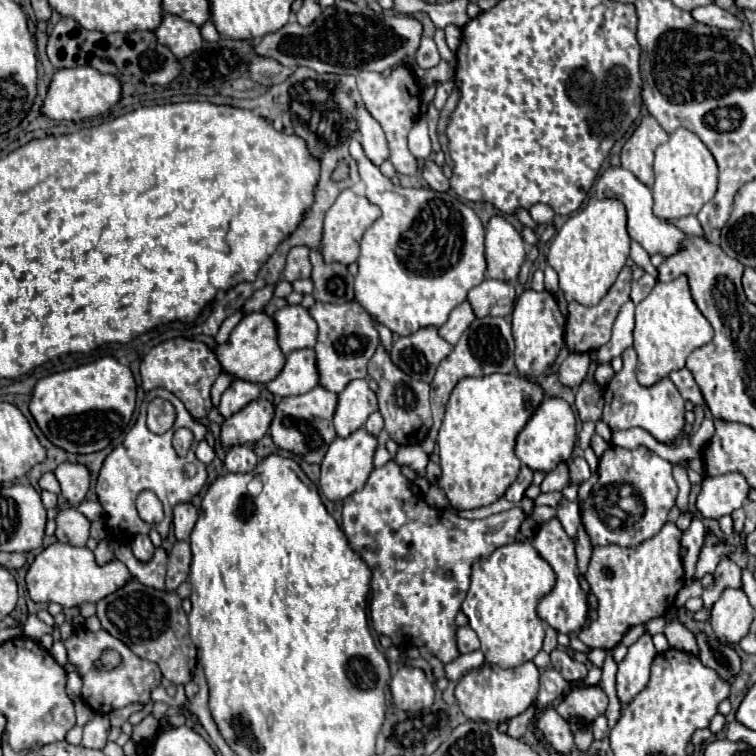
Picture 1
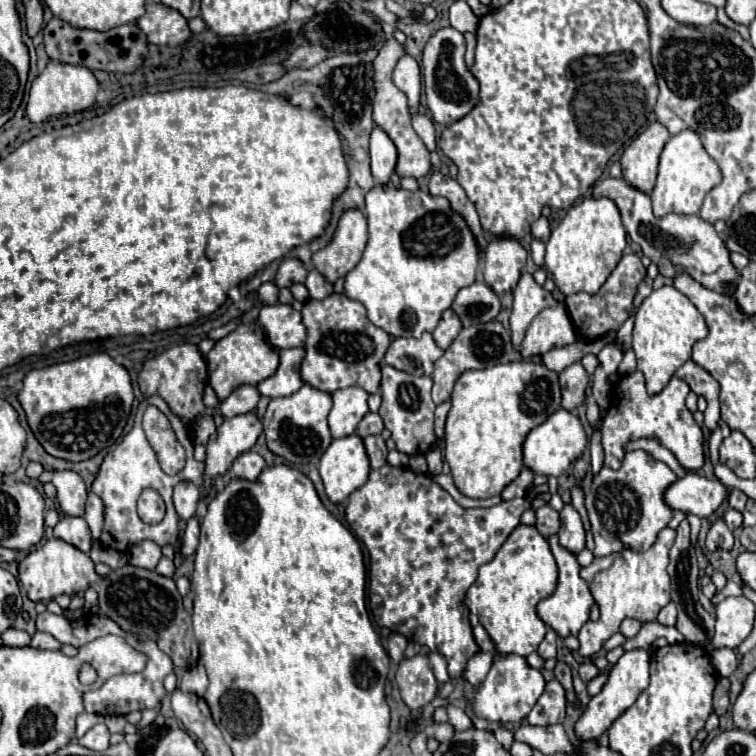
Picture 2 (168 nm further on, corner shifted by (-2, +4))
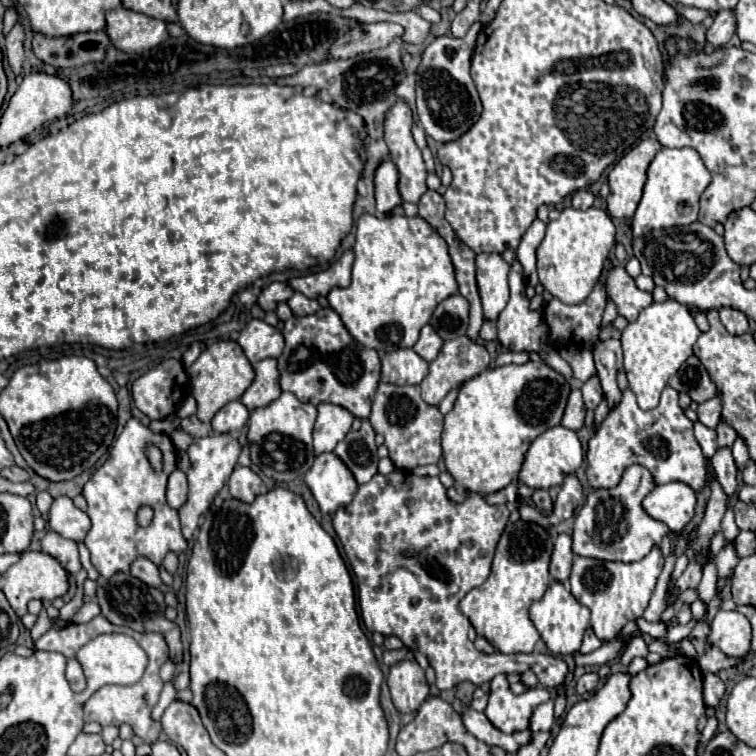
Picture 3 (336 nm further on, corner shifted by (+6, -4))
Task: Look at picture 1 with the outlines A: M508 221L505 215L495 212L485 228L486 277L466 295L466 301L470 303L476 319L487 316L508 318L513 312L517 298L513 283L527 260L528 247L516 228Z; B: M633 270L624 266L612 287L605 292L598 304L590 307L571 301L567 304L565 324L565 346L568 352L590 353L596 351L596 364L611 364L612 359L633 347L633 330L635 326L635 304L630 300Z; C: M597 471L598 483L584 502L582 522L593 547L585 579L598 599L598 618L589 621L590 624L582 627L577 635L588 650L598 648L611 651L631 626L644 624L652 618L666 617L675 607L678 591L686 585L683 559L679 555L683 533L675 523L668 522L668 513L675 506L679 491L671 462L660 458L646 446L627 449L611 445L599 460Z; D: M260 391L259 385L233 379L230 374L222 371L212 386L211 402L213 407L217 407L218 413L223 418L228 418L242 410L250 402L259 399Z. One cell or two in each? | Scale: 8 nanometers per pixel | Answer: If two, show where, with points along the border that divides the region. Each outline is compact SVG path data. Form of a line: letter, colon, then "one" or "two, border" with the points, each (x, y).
A: two, border (486, 276), (499, 279), (512, 283)
B: two, border (629, 299), (620, 307), (613, 321), (608, 341), (596, 351)
C: two, border (667, 520), (652, 537), (644, 539), (635, 546), (621, 546), (609, 543), (593, 547)
D: two, border (232, 378), (227, 388), (221, 394), (218, 406)

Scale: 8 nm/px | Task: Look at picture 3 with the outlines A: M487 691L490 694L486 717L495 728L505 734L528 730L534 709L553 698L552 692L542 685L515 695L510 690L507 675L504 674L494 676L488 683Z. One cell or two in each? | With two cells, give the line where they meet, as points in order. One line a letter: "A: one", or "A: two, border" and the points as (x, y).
A: one

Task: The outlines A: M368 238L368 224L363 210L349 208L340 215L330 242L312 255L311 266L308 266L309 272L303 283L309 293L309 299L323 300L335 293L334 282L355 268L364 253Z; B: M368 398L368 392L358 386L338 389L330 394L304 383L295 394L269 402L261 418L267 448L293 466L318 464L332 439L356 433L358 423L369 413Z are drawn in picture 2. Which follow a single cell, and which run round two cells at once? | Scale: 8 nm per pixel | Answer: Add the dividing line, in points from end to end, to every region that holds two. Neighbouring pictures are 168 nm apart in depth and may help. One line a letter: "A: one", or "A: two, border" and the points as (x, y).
A: two, border (311, 266), (315, 267), (333, 283)
B: two, border (331, 394), (332, 404), (327, 415), (327, 426), (332, 438)

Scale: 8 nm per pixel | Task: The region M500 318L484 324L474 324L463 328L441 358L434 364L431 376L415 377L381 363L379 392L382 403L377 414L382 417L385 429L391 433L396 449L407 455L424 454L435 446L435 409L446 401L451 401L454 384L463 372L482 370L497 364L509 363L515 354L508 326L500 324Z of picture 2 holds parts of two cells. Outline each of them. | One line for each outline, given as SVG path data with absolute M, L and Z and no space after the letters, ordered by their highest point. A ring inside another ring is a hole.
M497 318L484 324L474 324L469 328L463 328L452 342L452 345L444 351L442 357L436 360L431 375L433 380L431 398L435 404L440 405L446 401L451 401L454 384L463 372L482 370L497 364L509 363L513 360L513 356L510 356L510 354L515 354L511 331L509 331L506 324L502 326L500 321L500 318Z
M381 363L379 392L382 403L377 414L382 417L385 429L391 433L396 449L407 455L424 454L435 446L434 433L435 409L437 404L431 398L433 380L431 376L415 377Z

